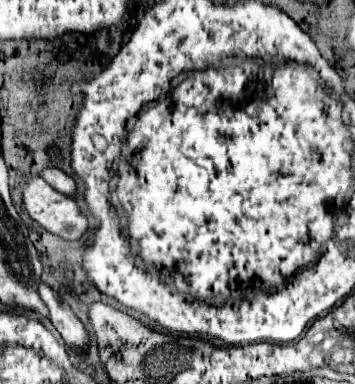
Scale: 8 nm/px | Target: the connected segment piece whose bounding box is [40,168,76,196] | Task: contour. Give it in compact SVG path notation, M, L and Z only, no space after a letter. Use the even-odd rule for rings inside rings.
M46 168L46 170L42 170L40 176L42 176L52 188L56 188L58 192L62 192L62 194L66 194L66 196L70 196L70 194L76 192L76 184L74 184L72 176L64 174L64 172L58 170L58 168Z

